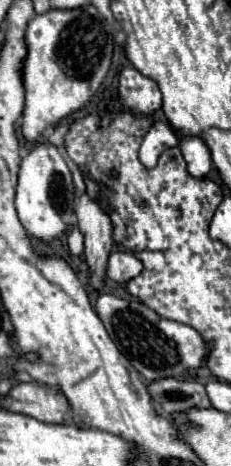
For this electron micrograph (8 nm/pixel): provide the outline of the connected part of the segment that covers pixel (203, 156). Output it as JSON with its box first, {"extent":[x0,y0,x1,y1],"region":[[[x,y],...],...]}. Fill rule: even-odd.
{"extent":[178,135,212,177],"region":[[[188,135],[178,139],[178,147],[188,163],[188,173],[194,177],[206,177],[212,169],[212,157],[206,143],[200,137]]]}

